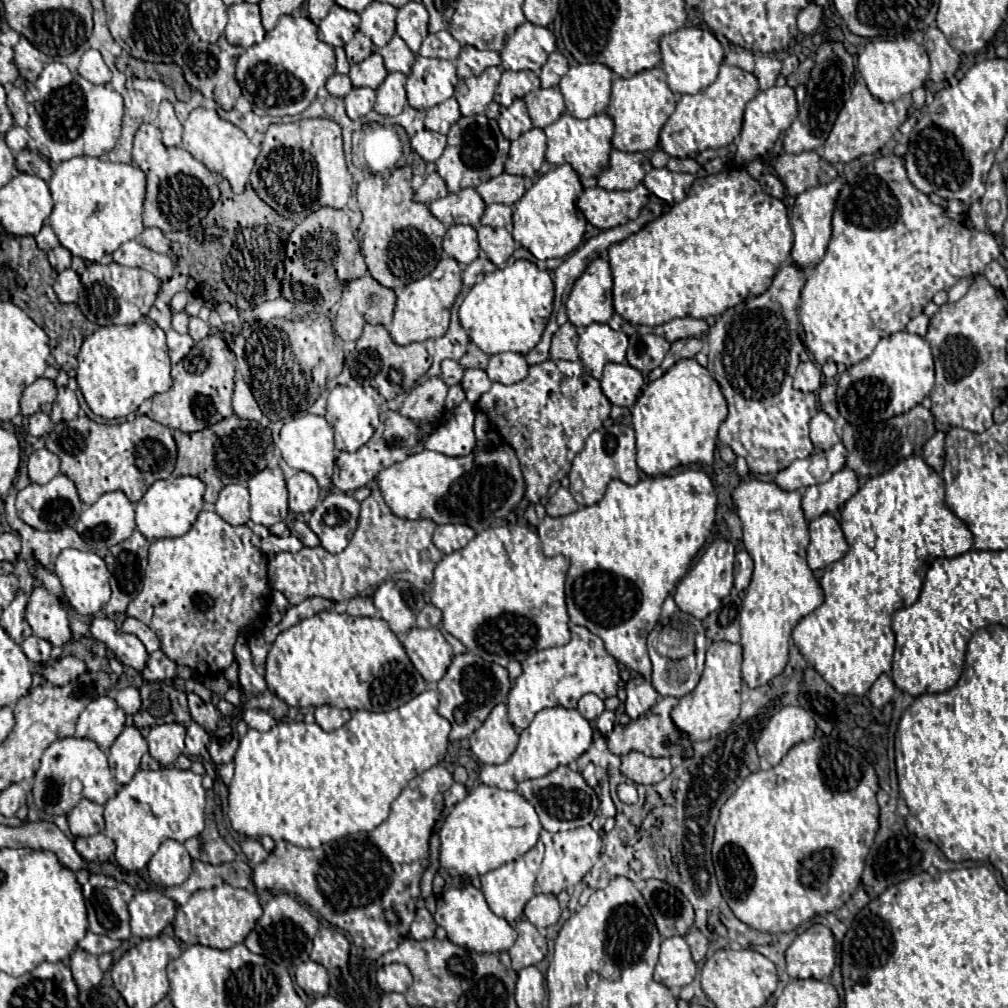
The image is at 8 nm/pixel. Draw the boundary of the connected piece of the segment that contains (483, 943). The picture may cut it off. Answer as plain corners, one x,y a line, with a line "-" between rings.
474,886
464,888
450,888
438,896
438,908
434,914
434,920
438,926
442,926
448,932
448,940
460,948
466,948
470,952
502,952
510,950
516,942
516,932
508,922
488,908
484,896

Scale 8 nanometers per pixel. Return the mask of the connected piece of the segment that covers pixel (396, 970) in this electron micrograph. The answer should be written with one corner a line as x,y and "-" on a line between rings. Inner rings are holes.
388,964
378,968
376,980
384,992
406,992
412,984
412,974
404,964

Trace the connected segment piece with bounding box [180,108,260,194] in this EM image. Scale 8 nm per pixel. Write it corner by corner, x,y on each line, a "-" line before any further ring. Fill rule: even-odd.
196,108
190,112
188,120
184,122
184,134
182,134
180,146
184,150
188,150
208,170
224,176
236,194
244,192
248,176
252,172
252,166
254,166
254,160
260,152
260,148
250,144
250,140
246,138
246,134
240,128
222,120
216,114
216,110
206,110
206,108

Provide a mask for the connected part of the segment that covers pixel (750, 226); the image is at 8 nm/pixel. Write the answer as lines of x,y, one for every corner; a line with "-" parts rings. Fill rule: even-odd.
726,168
724,172
718,174
708,174
708,176
698,176
692,186
686,192
686,198
674,206
670,206
668,212
664,212
662,216
654,218
652,222
648,222
646,226
642,226
638,232
630,234
628,238
624,238
622,242
616,242
610,246
608,256
610,256
610,268
612,268
612,276
614,276
614,310
616,314
620,314
624,320
628,320
630,324
644,324
644,326
660,326
666,324
668,320
674,318
682,318
682,316
692,316
692,318
708,318
708,316
718,316
724,310
744,302
746,298
754,298
760,296
764,290
768,290
776,270
780,268
780,264
784,264
786,260
790,260
790,250
792,250
792,230
788,224
788,212
786,206
782,204
782,200
776,200
772,196
768,196
760,184
744,170
744,168

